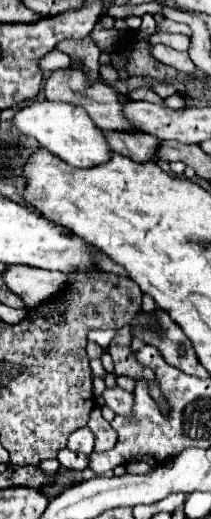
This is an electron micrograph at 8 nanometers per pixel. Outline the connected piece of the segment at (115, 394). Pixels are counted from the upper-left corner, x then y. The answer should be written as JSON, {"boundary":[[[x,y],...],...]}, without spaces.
{"boundary":[[[112,388],[112,390],[104,390],[104,400],[106,406],[112,408],[116,414],[124,416],[124,418],[132,418],[132,408],[134,408],[134,396],[122,388]]]}

